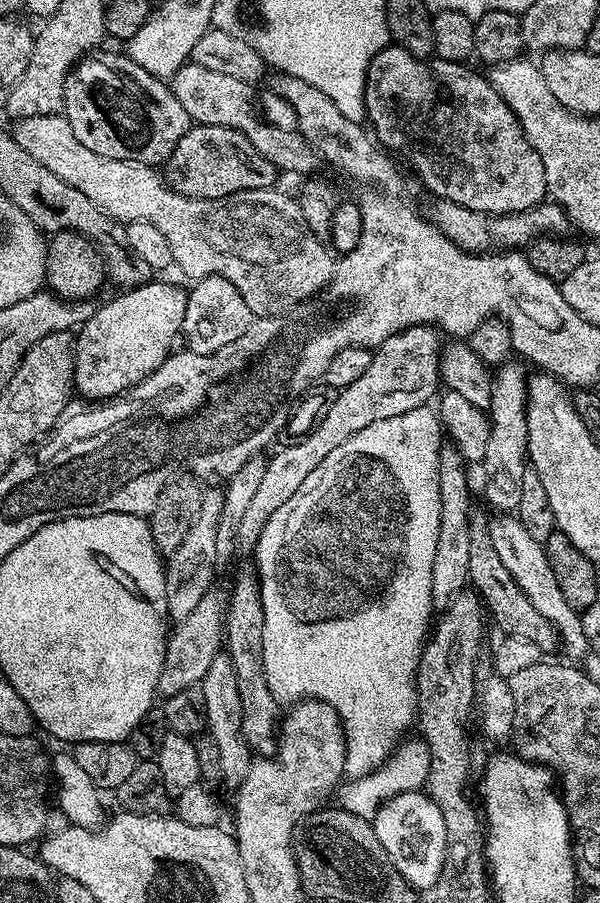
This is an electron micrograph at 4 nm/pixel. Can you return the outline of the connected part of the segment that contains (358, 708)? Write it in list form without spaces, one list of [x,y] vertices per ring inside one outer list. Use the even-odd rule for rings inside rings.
[[[432,406],[406,410],[406,414],[398,414],[394,418],[386,418],[382,422],[374,422],[370,426],[366,426],[366,430],[362,430],[358,434],[351,436],[346,442],[342,442],[342,446],[338,446],[338,450],[330,450],[330,454],[326,454],[324,461],[314,470],[310,470],[310,474],[302,482],[302,486],[298,486],[296,493],[286,503],[274,510],[270,522],[266,522],[266,526],[262,530],[260,541],[254,546],[254,552],[256,552],[254,564],[258,569],[260,577],[260,601],[264,607],[264,641],[262,642],[262,650],[264,651],[264,665],[266,666],[266,682],[270,682],[270,690],[274,694],[276,701],[281,705],[291,706],[303,699],[315,699],[325,701],[338,713],[340,722],[344,728],[344,741],[347,743],[345,773],[352,778],[365,776],[380,767],[399,745],[402,732],[408,729],[411,723],[412,725],[415,723],[418,714],[416,710],[417,668],[420,665],[420,656],[423,652],[426,633],[429,631],[430,621],[434,616],[432,606],[432,575],[434,574],[434,554],[438,550],[438,522],[440,521],[440,511],[442,510],[442,502],[440,501],[440,450],[442,441],[440,441],[440,436],[442,440],[440,417],[437,409]]]

